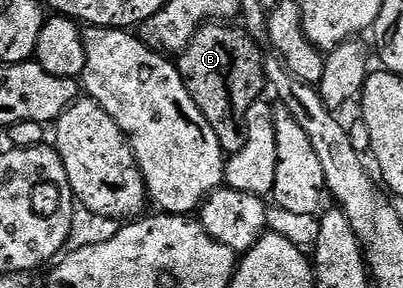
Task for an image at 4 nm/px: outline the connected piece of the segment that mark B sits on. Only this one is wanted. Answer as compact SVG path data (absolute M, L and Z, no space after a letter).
M211 20L200 27L188 48L176 58L182 82L192 100L196 100L196 108L200 108L204 120L212 124L212 132L216 132L216 140L220 140L220 148L226 156L244 148L246 109L263 97L262 89L265 91L268 86L263 55L258 55L254 46L257 46L255 39L245 29L238 27L237 30L234 24Z

